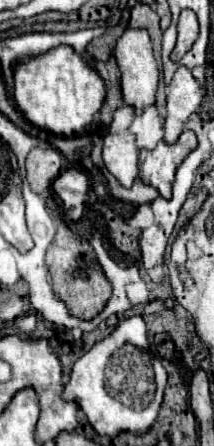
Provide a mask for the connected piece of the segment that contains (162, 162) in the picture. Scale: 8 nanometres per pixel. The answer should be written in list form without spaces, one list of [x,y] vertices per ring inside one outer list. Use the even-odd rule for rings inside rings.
[[[185,130],[175,144],[159,142],[153,150],[139,152],[139,176],[145,184],[159,190],[163,198],[171,198],[171,184],[177,168],[189,152],[197,148],[195,132]]]

